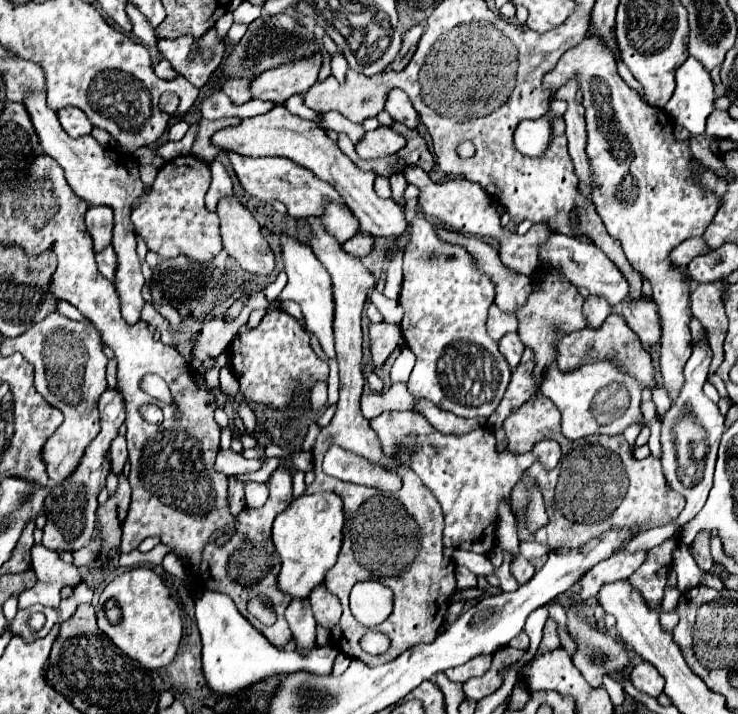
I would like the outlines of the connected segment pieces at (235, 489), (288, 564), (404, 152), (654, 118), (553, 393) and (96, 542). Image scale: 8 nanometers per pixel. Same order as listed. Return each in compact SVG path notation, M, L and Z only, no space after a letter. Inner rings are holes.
M229 477L227 503L233 515L239 515L245 509L245 483L239 483L235 477Z
M337 493L301 495L289 503L285 511L275 517L273 541L281 555L281 591L291 597L309 597L311 589L323 583L325 573L335 565L343 543L343 501Z
M395 123L393 129L401 135L405 135L407 139L407 147L401 149L397 155L407 163L407 165L415 165L415 167L421 167L423 171L431 171L433 163L435 163L435 157L433 153L427 149L423 137L419 135L417 129L409 129L405 127L403 123Z
M587 37L577 47L569 49L557 67L544 75L543 85L558 91L569 77L577 77L583 89L587 121L585 151L593 171L593 203L609 235L623 243L623 251L633 269L653 287L653 301L659 307L661 321L659 367L663 383L669 389L671 399L675 399L681 391L681 383L685 381L683 365L691 355L691 289L689 275L671 261L669 253L691 235L705 233L717 209L721 207L721 199L711 189L701 187L689 141L679 141L673 135L673 121L665 115L665 111L661 119L659 107L643 103L641 97L627 87L617 73L613 53L599 39ZM601 89L607 89L609 93L609 103L613 105L611 119L617 123L617 129L611 127L605 131L605 127L601 127L601 123L605 123L599 119L597 107L597 103L601 103ZM605 133L609 139L605 139ZM609 143L613 151L609 151ZM617 151L627 151L627 155L631 151L629 161L619 161Z
M601 361L601 363L589 363L589 365L581 365L577 369L571 369L571 371L559 371L559 367L553 363L549 369L547 369L547 377L543 379L541 383L541 395L549 397L557 409L561 411L561 433L563 437L567 437L569 441L575 441L575 439L581 439L581 437L589 437L589 435L595 435L595 433L603 433L603 435L621 435L629 425L633 423L641 423L643 425L643 415L641 415L641 409L639 409L639 403L641 403L641 385L637 379L633 379L631 375L625 375L623 371L619 371L613 363L609 361ZM609 383L621 383L625 385L627 393L629 393L629 409L625 411L623 417L615 419L613 423L609 425L599 425L597 419L593 417L591 413L591 399L595 397L595 393L609 385Z
M93 539L87 547L79 549L73 553L73 565L75 567L85 567L85 565L91 565L97 557L97 551L101 547L101 539Z

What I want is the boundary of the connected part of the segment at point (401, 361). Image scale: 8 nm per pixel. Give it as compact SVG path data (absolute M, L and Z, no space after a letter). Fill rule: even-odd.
M403 347L401 349L401 355L397 357L393 369L391 369L391 381L407 381L409 375L411 375L411 369L413 369L413 363L415 363L415 355L409 351L409 347Z

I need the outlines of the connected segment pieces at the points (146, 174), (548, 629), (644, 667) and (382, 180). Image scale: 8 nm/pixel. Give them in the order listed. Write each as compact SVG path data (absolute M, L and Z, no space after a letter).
M152 164L139 166L140 178L143 181L143 183L149 187L153 184L157 175L157 171L158 169Z
M547 619L545 623L545 633L543 633L543 641L539 647L539 653L545 651L553 651L559 647L559 637L557 637L557 623L553 619Z
M643 661L643 663L639 663L631 669L631 683L643 693L647 693L651 697L659 697L661 691L663 691L665 681L651 663Z
M378 176L376 182L374 183L374 190L379 197L383 199L390 198L392 191L389 178Z

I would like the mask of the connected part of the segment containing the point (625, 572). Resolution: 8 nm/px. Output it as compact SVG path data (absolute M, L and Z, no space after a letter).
M637 551L637 553L615 553L605 563L599 563L599 567L593 567L591 573L585 575L585 579L581 581L581 587L583 587L581 601L595 597L603 583L629 579L645 559L647 559L647 551Z

